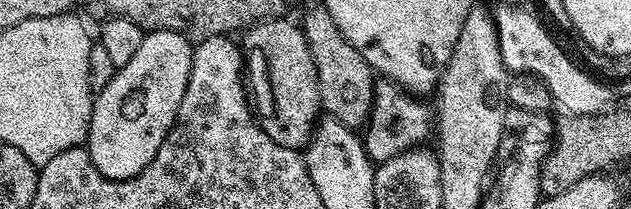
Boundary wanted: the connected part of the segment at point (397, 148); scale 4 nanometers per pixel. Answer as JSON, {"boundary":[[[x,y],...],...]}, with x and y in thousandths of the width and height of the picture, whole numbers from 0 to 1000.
{"boundary":[[[602,392],[596,402],[596,445],[590,455],[590,522],[583,550],[583,589],[574,632],[577,713],[585,756],[593,775],[618,766],[631,737],[651,727],[656,708],[677,694],[677,670],[680,665],[683,675],[686,665],[688,536],[680,502],[677,517],[666,478],[670,474],[664,455],[643,435],[642,421],[635,421],[631,402],[620,392]]]}

